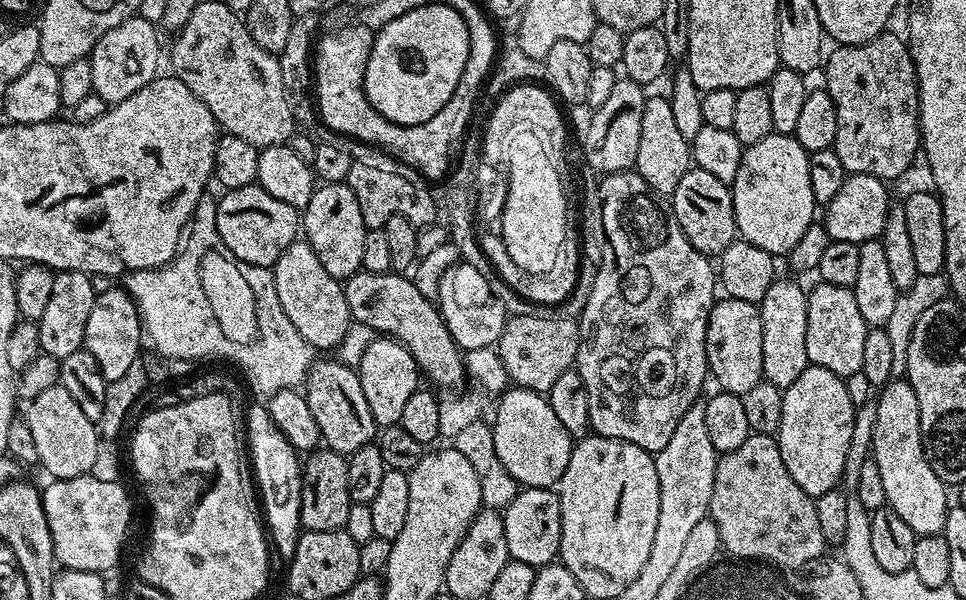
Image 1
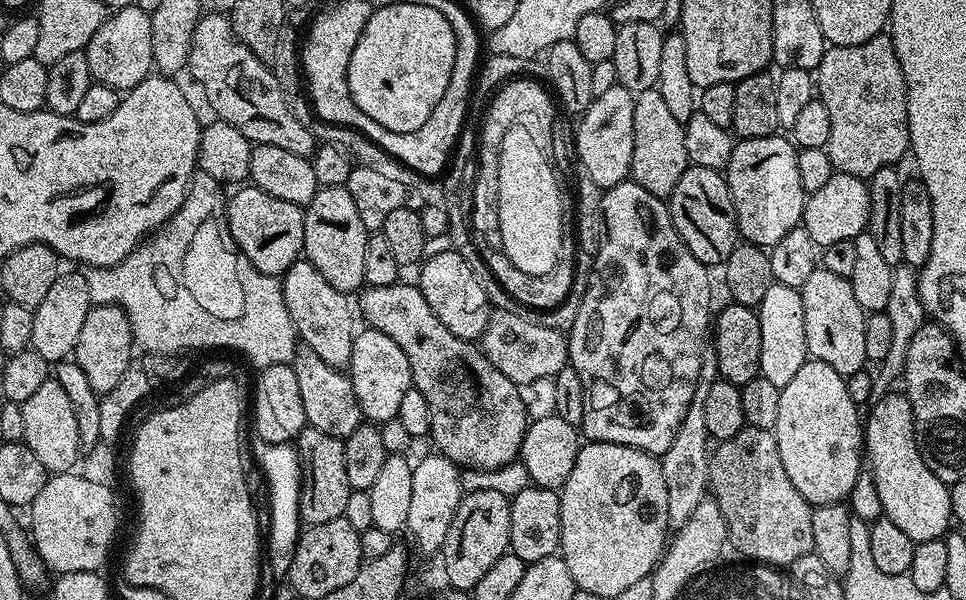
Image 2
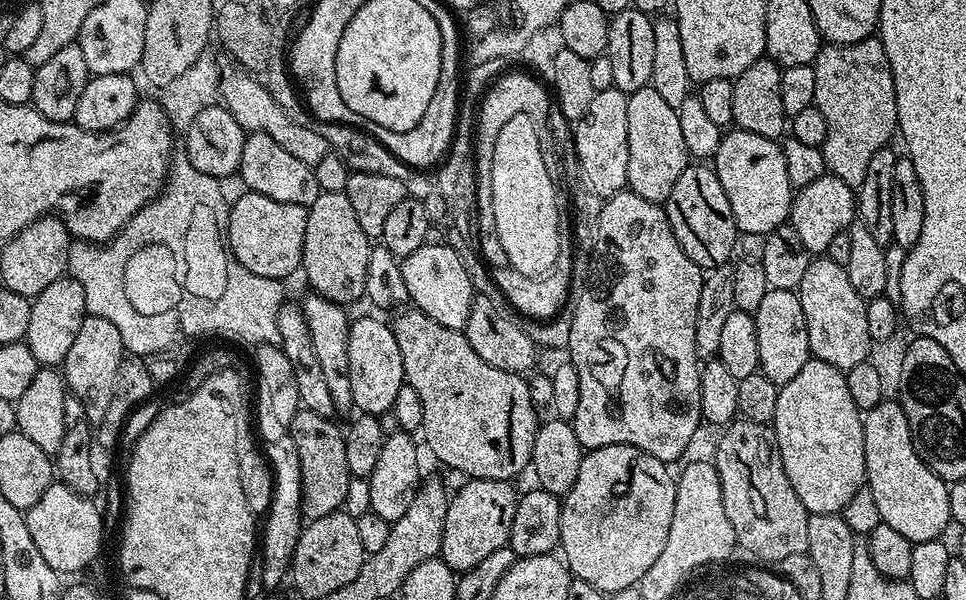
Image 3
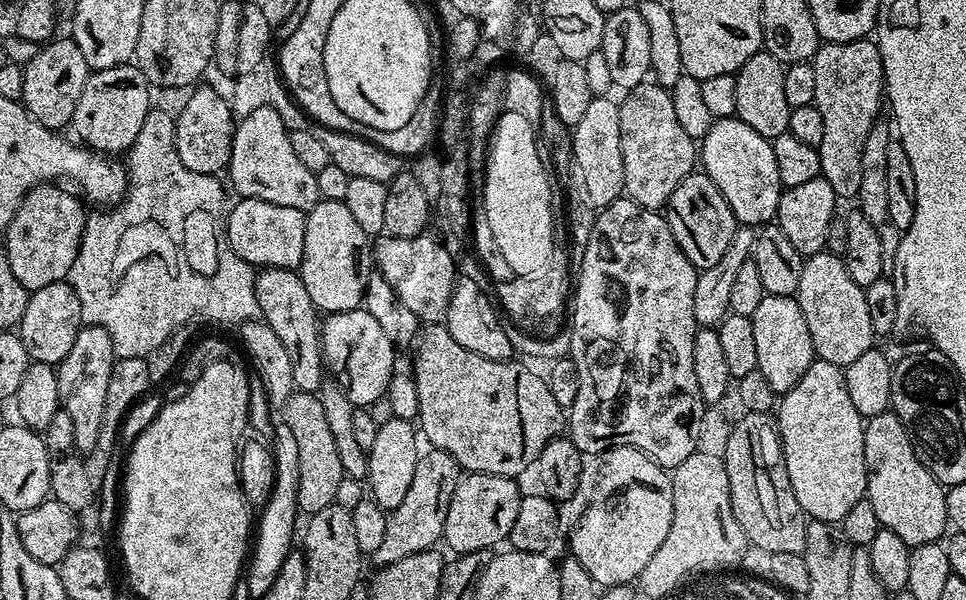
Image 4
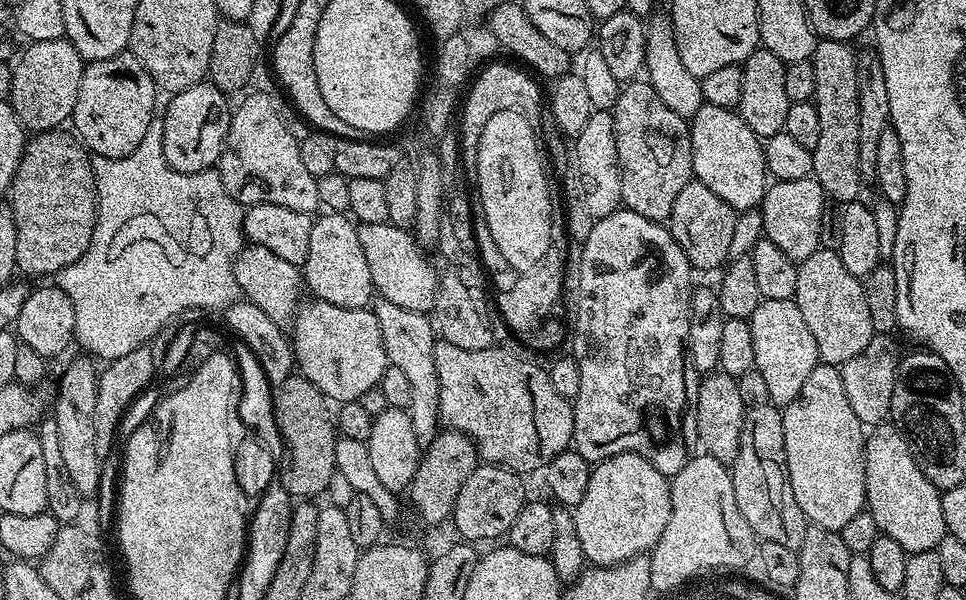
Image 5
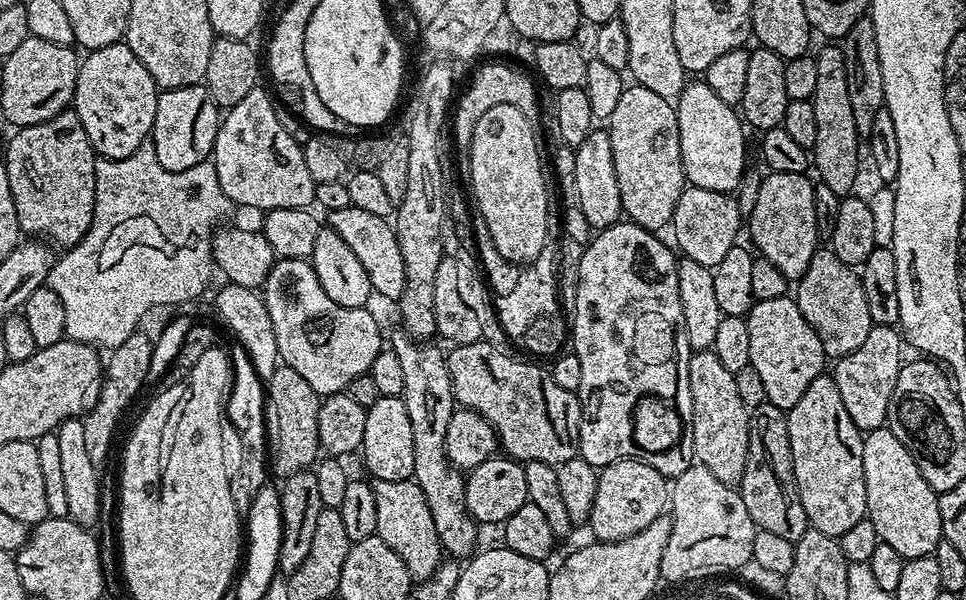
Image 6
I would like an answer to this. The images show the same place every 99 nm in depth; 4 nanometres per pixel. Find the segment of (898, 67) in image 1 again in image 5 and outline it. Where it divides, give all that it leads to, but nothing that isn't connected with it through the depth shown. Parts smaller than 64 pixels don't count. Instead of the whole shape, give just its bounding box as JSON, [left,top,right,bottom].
[812,39,861,206]

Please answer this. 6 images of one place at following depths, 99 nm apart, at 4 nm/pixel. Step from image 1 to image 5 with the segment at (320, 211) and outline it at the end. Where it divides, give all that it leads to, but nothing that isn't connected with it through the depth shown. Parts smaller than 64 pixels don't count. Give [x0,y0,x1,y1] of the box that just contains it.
[302,212,374,308]

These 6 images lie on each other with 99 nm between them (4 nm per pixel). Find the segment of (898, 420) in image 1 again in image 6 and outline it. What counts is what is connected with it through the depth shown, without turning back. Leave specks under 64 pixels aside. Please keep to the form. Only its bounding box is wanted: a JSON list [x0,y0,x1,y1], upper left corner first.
[862,426,942,561]

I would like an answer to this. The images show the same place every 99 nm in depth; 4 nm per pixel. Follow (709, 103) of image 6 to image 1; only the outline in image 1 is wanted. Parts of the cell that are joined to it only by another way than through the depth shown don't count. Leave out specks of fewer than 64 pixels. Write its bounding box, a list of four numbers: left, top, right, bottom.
[730,134,818,258]

